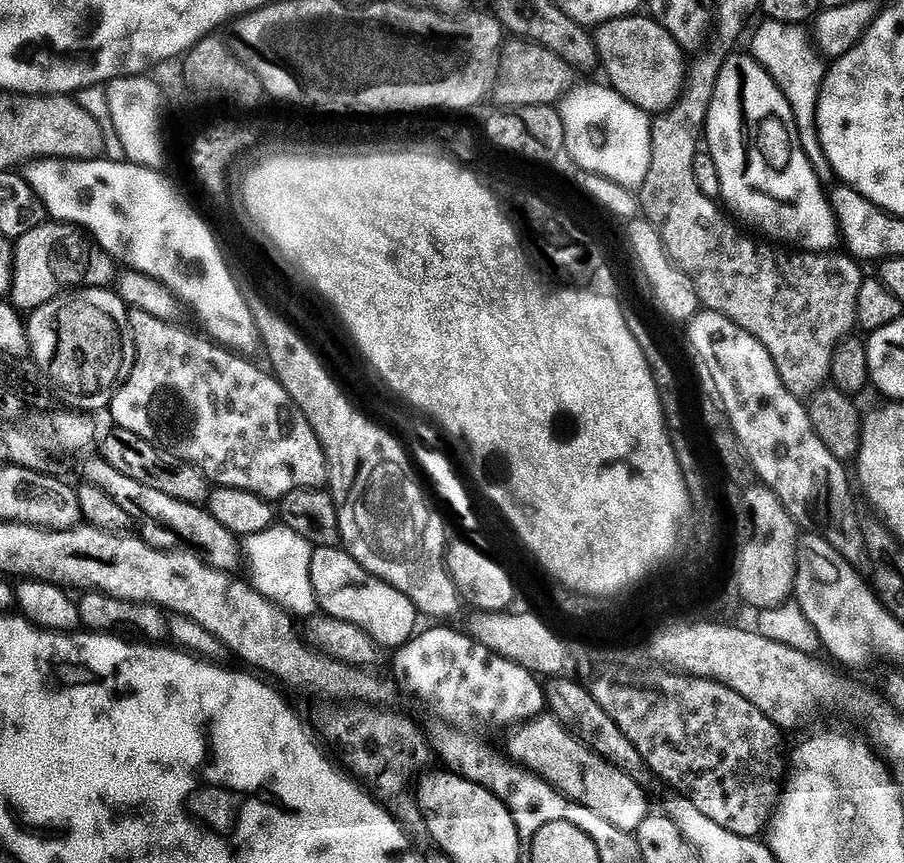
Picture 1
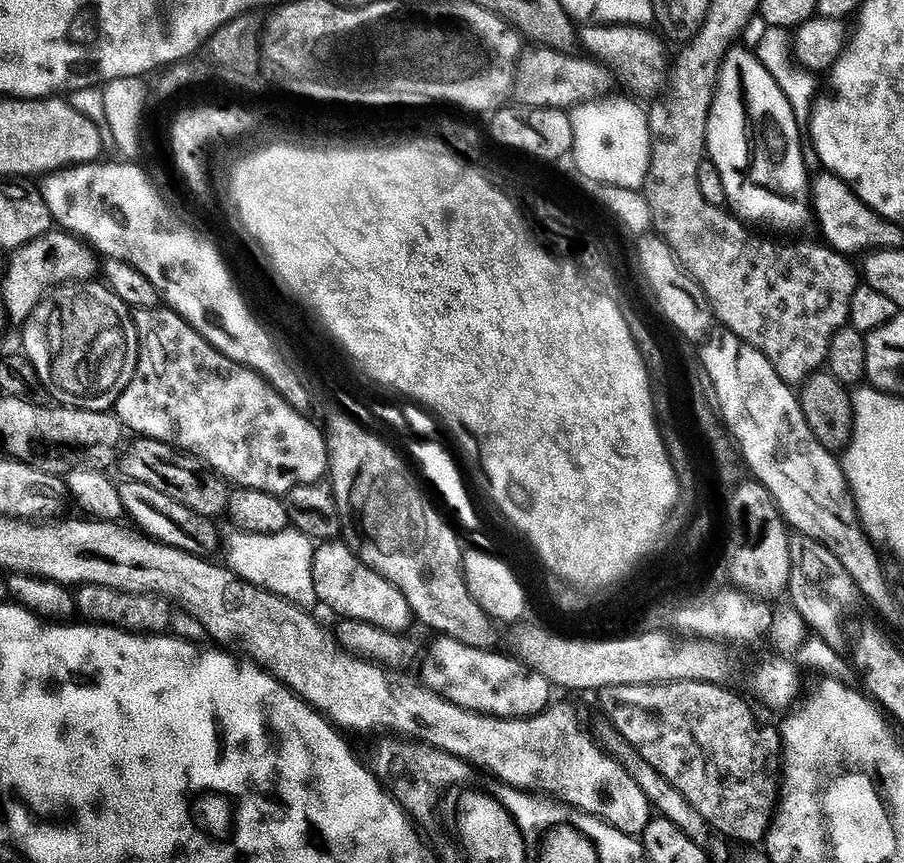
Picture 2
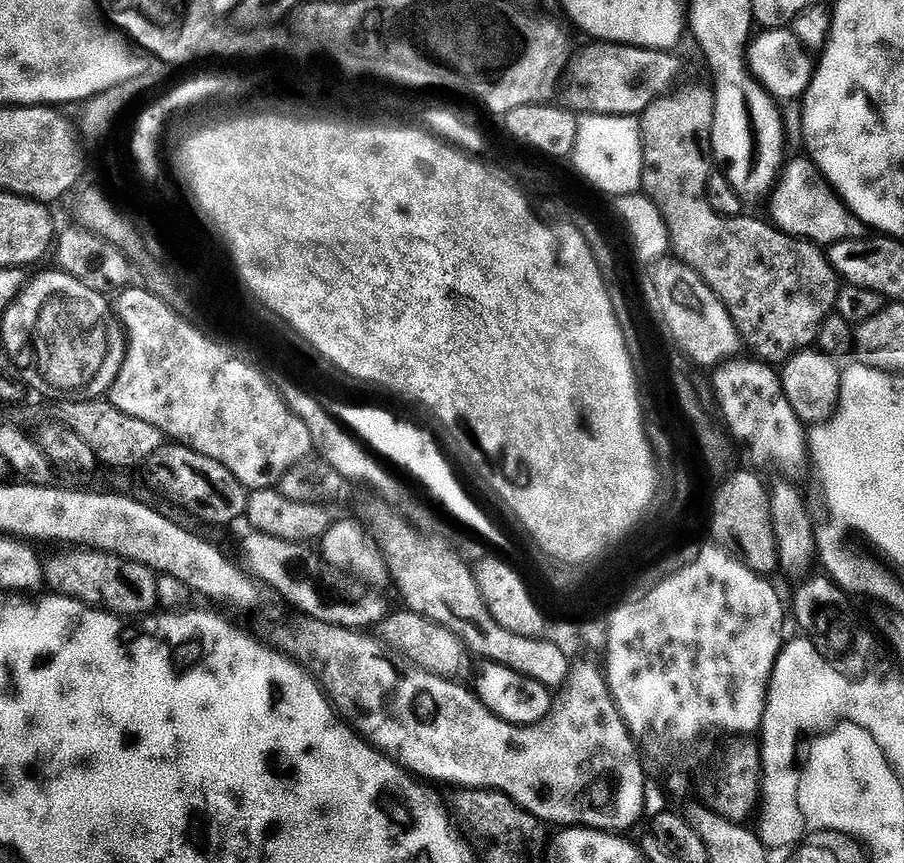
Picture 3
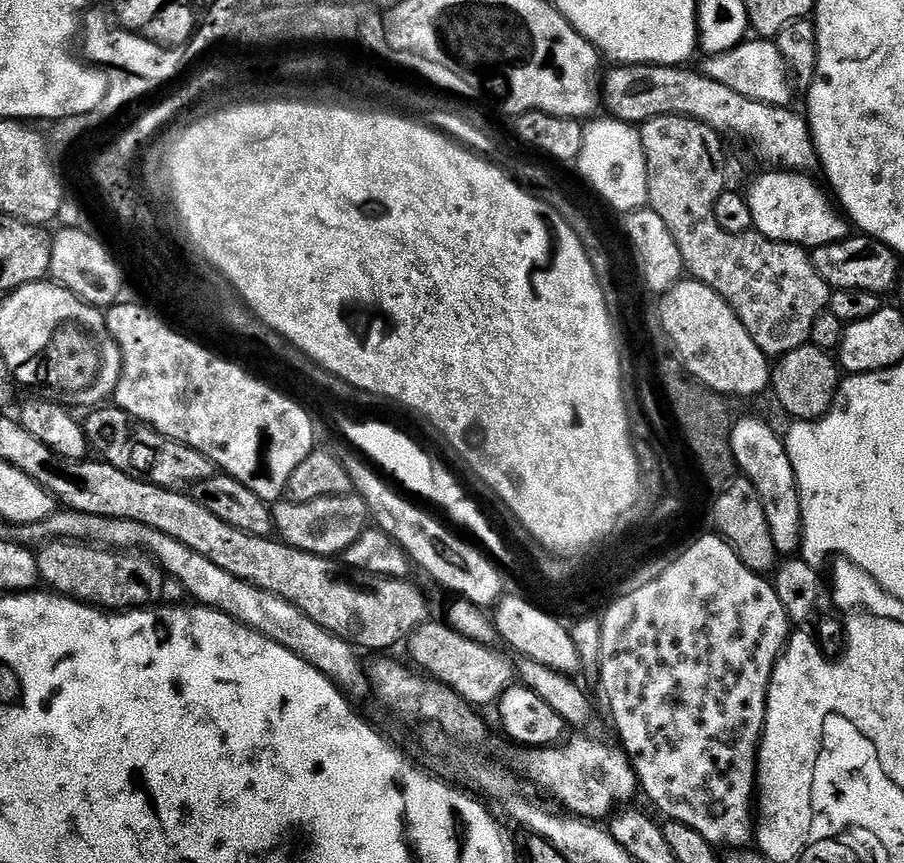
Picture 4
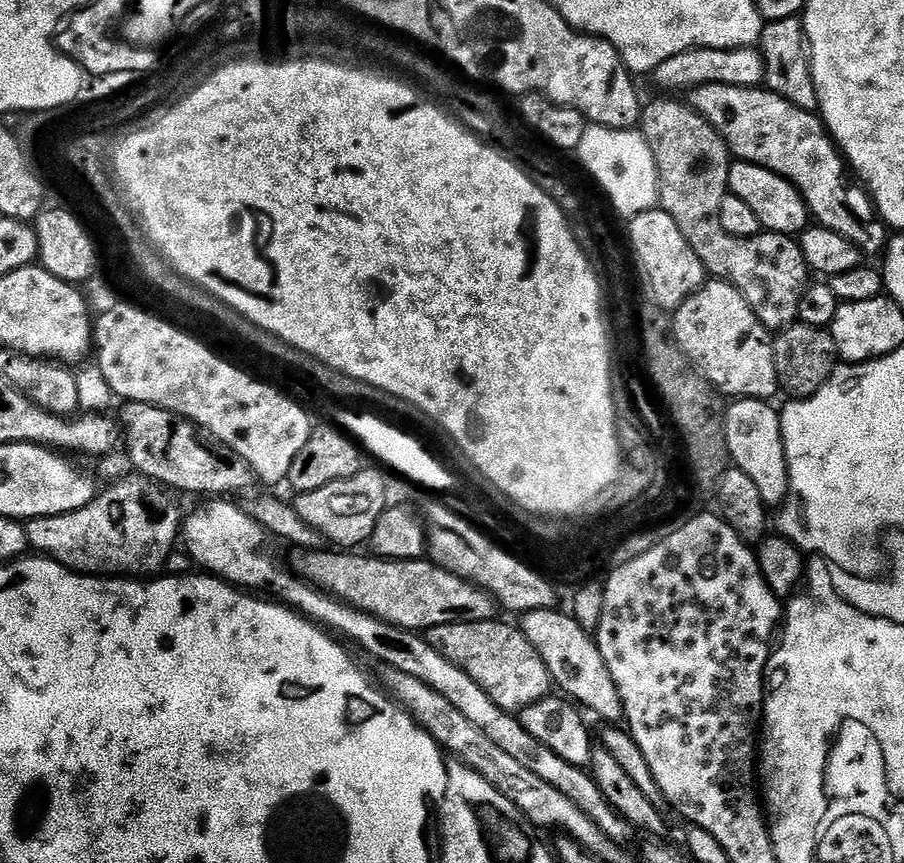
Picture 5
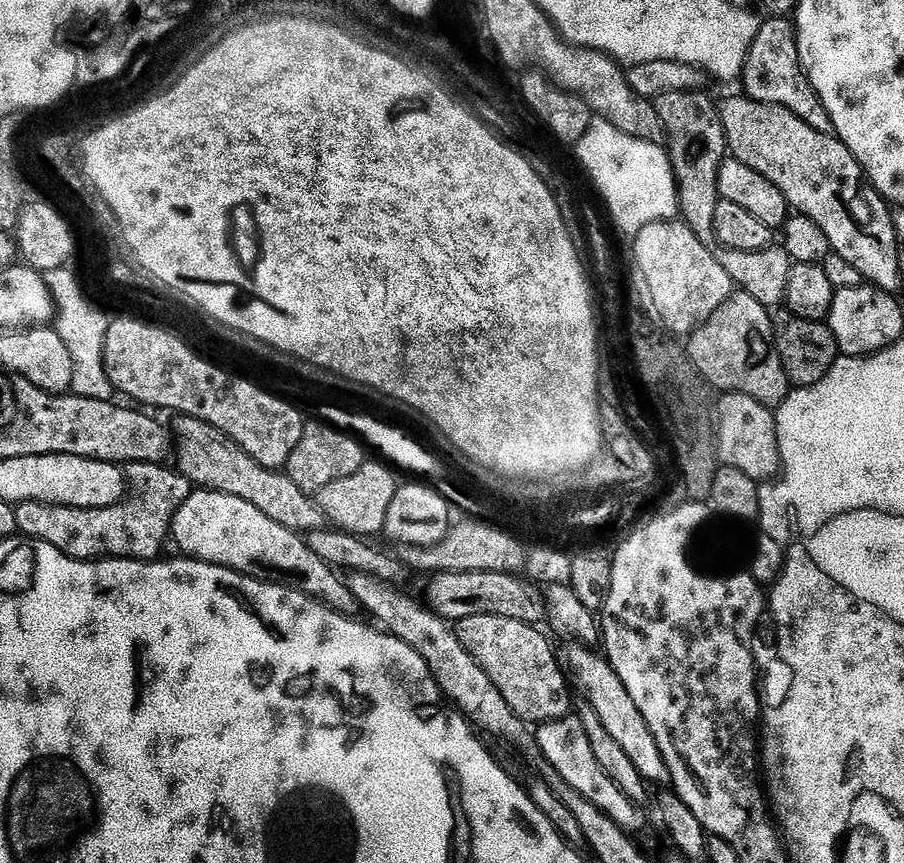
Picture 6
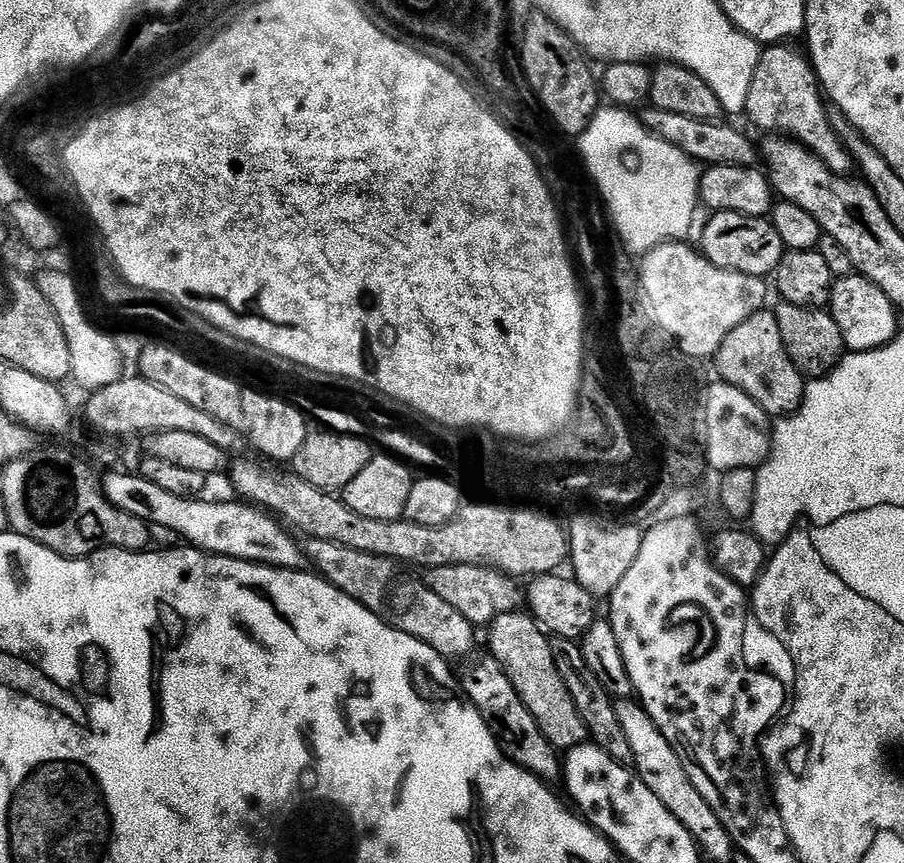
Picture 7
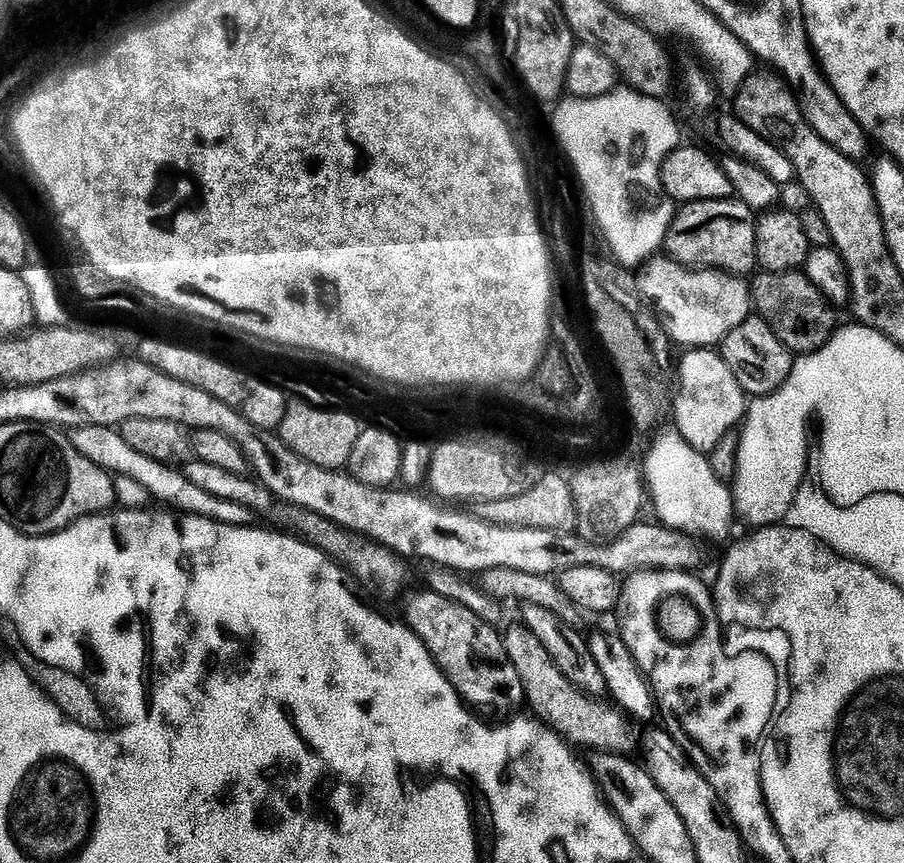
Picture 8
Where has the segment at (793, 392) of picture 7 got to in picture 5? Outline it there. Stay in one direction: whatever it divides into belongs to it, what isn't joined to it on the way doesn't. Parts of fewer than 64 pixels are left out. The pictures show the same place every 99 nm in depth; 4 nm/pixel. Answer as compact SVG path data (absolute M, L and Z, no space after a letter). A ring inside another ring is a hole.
M709 279L704 284L704 292L685 304L676 323L676 334L680 337L680 343L704 366L707 373L705 379L718 393L742 400L773 399L772 395L778 392L773 333L758 319L754 310L750 310L746 298L735 286L724 280Z

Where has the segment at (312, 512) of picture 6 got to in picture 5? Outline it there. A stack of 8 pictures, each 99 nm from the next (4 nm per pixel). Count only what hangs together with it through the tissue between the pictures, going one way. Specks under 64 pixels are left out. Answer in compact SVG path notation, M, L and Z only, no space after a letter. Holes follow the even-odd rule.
M182 426L168 438L168 444L174 446L174 450L170 450L170 459L166 462L148 462L148 465L142 469L143 475L149 481L161 480L164 484L184 484L187 480L192 480L188 484L189 490L205 492L204 496L208 498L215 497L217 494L230 494L226 492L247 493L251 489L248 487L254 484L252 467L229 448L218 447L215 440L208 438L203 444L198 439L198 430L190 430L190 427ZM216 456L220 459L217 464Z

